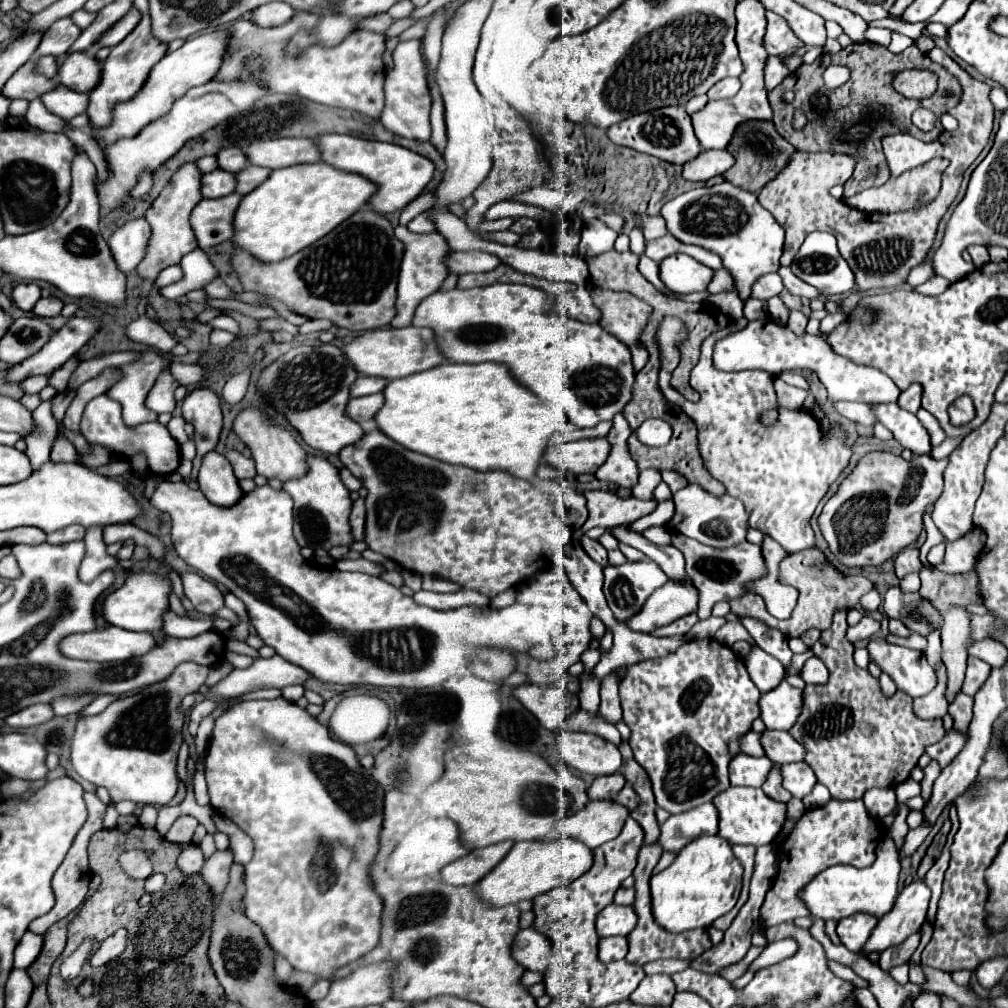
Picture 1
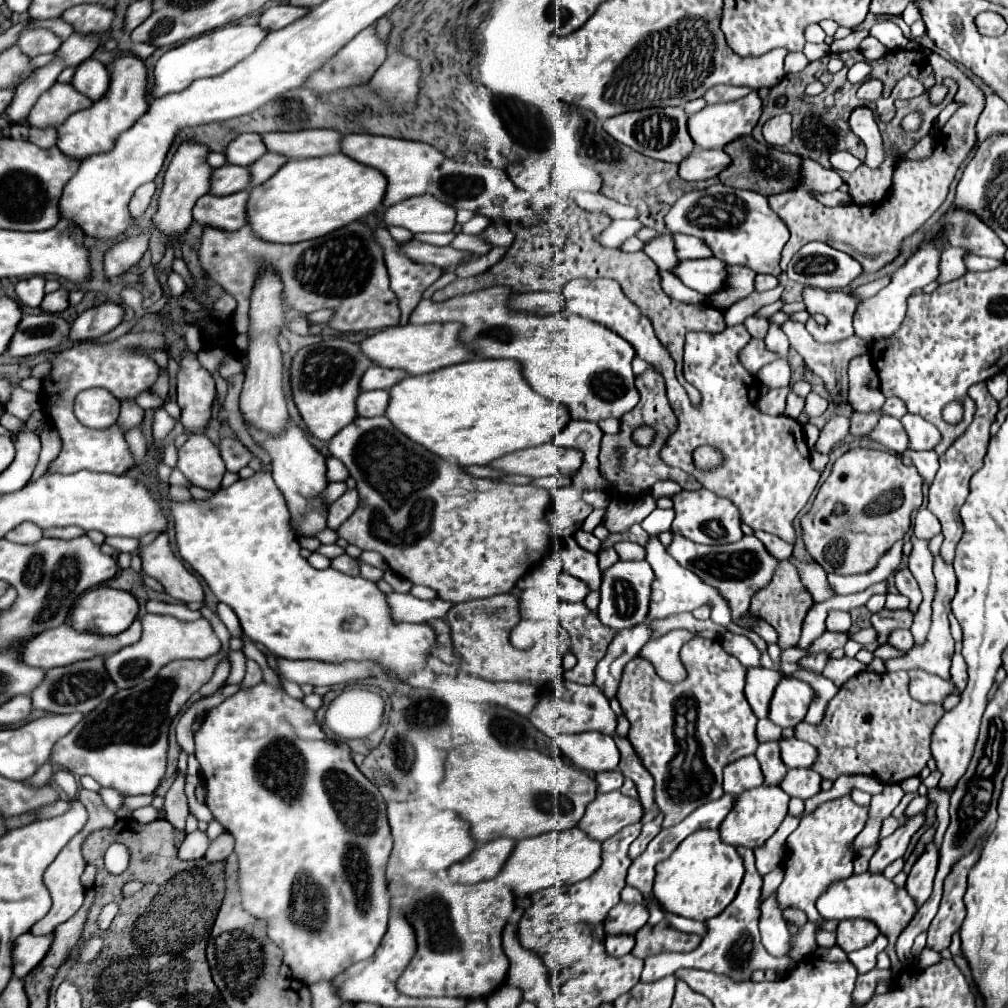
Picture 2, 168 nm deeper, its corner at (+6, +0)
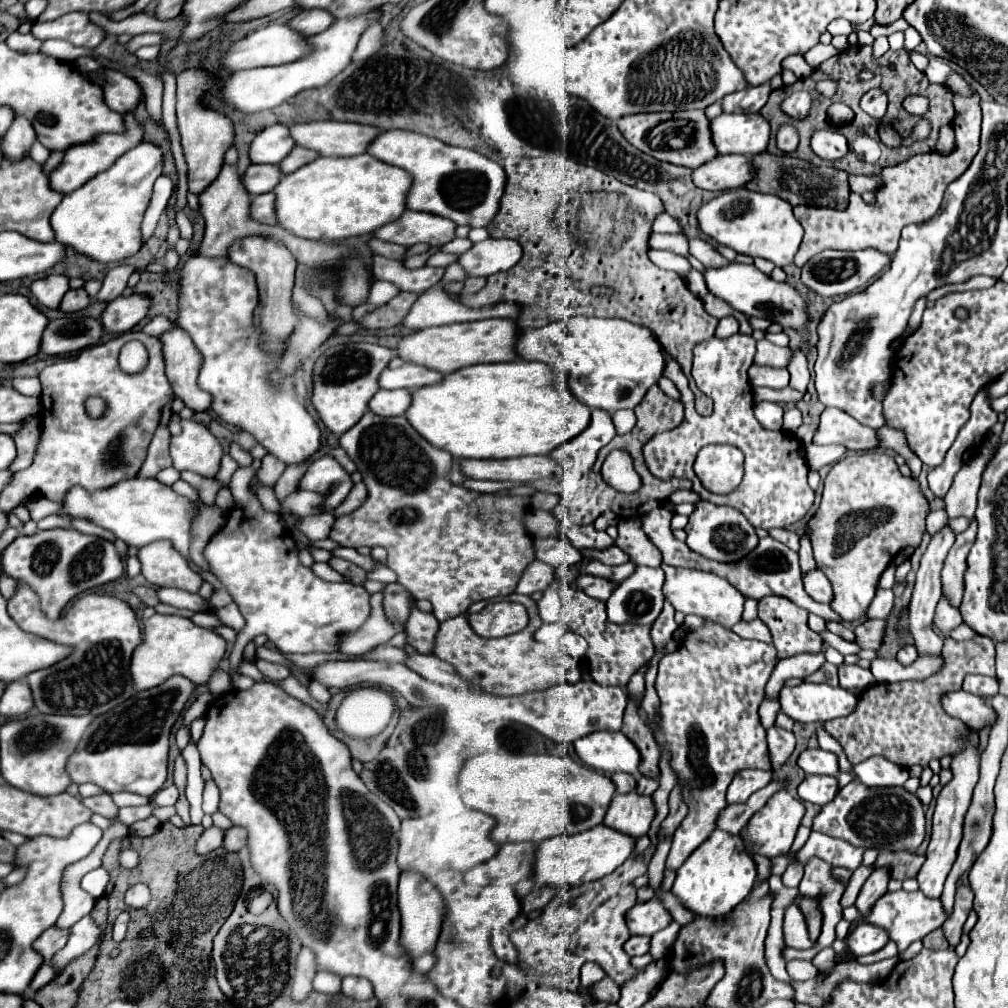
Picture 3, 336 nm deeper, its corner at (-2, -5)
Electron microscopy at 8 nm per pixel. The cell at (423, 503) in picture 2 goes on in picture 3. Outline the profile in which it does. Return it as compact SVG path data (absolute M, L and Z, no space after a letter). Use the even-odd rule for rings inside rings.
M368 411L340 437L340 447L362 473L368 499L354 513L334 521L330 539L342 547L355 549L384 547L388 551L388 567L398 575L398 583L416 599L428 599L434 605L438 621L464 615L476 601L514 593L524 569L536 559L532 537L524 527L524 511L530 507L530 497L476 493L454 485L448 479L452 465L450 453L432 447L404 417L378 417Z

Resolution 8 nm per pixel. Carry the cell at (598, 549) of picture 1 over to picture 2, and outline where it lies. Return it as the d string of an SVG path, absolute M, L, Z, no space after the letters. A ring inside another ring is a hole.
M576 530L574 532L574 540L578 542L578 546L582 546L584 550L588 550L588 552L598 552L598 548L600 548L600 540L594 536L594 534L590 534L590 532L584 532L584 530Z

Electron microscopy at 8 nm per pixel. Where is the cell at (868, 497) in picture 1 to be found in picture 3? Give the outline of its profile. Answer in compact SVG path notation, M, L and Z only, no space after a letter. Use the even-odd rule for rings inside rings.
M858 453L852 457L840 459L832 471L828 473L824 481L824 493L822 503L814 517L808 521L810 529L810 543L814 549L814 559L818 563L818 569L826 573L830 583L834 585L834 601L832 609L844 619L844 621L856 621L866 619L868 607L874 599L876 585L880 575L886 571L886 567L892 563L892 559L904 549L904 547L918 547L924 535L924 521L928 515L930 503L920 489L920 483L912 477L904 477L894 461L894 457L886 453Z

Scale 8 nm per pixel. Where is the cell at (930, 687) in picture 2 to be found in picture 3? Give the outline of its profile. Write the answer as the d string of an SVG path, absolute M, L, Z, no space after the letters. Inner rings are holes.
M952 691L942 695L942 707L950 717L958 717L968 727L982 729L984 725L994 723L994 709L986 705L978 695L966 691Z

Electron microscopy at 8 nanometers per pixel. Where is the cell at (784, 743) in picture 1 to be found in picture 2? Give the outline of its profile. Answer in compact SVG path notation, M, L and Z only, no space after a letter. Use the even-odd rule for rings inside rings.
M798 738L780 740L780 750L782 750L782 762L788 768L810 768L818 758L818 750Z

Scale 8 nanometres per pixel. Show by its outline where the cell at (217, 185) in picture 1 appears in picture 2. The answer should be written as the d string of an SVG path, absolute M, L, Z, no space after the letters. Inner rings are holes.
M226 164L212 172L210 192L216 196L228 196L238 190L246 190L250 186L250 172L246 166Z

